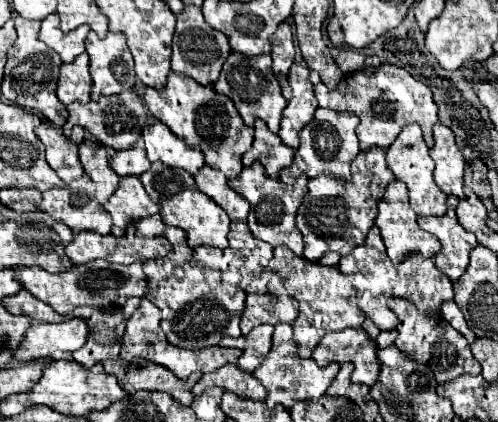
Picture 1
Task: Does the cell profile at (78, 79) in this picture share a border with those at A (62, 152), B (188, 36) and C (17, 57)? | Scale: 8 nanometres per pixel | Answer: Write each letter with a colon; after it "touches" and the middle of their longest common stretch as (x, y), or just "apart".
A: apart
B: apart
C: touches (56, 86)

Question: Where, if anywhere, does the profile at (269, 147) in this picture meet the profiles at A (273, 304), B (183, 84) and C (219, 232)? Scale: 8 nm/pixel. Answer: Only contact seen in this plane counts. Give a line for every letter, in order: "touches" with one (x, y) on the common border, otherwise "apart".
A: apart
B: touches (249, 149)
C: apart

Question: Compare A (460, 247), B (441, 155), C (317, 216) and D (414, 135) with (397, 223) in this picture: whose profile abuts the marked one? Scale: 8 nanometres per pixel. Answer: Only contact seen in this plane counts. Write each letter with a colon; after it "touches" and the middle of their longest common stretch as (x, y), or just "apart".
A: touches (432, 235)
B: apart
C: touches (379, 202)
D: touches (408, 196)

